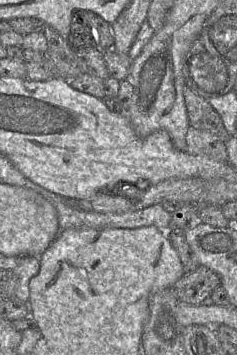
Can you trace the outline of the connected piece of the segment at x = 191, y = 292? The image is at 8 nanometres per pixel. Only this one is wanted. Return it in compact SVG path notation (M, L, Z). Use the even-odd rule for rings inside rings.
M199 265L198 268L183 276L171 287L179 302L198 306L221 286L221 279L211 269Z

